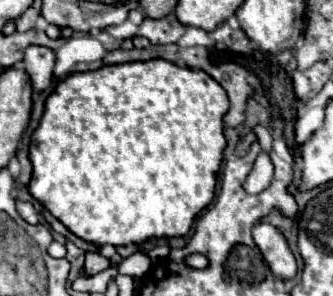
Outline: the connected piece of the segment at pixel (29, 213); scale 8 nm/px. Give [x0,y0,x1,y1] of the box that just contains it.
[16,202,38,224]

